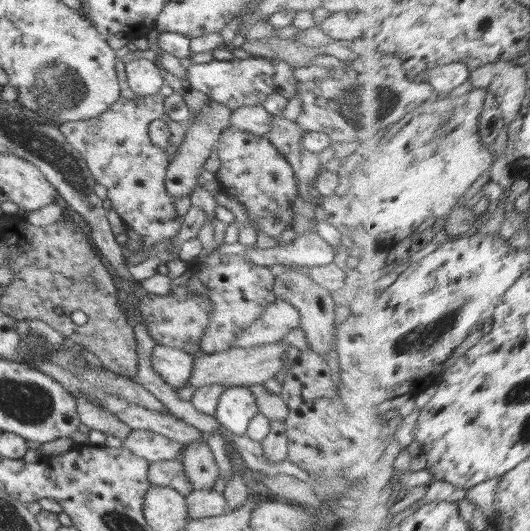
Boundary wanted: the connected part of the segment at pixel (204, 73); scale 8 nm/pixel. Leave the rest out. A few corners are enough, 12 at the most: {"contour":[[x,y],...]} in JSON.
{"contour":[[271,58],[189,64],[190,89],[231,110],[277,90]]}

